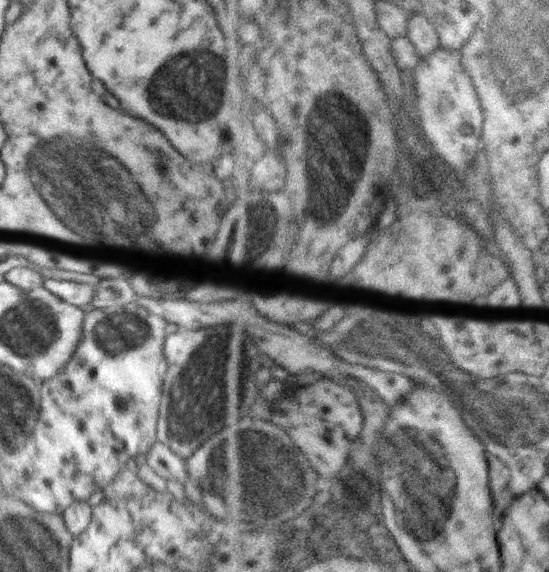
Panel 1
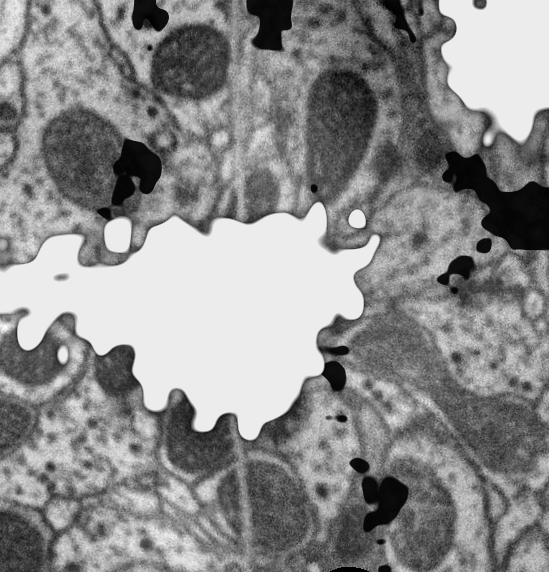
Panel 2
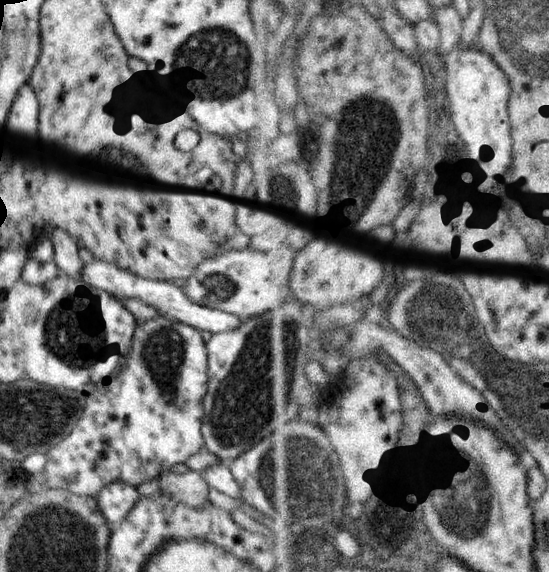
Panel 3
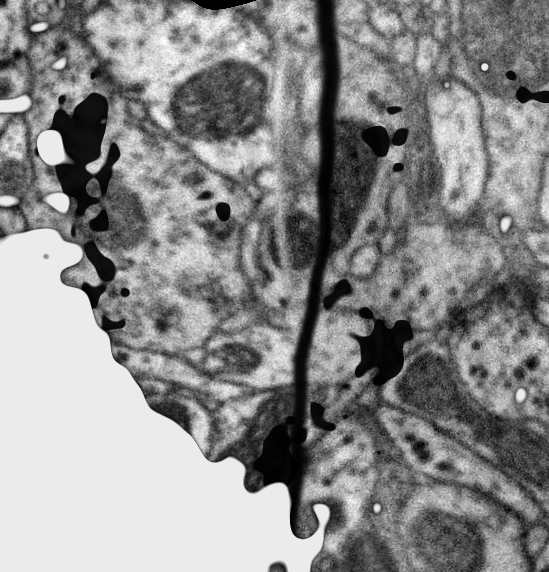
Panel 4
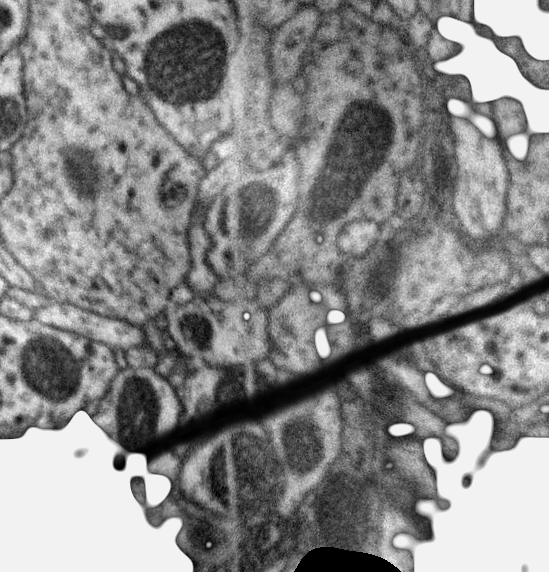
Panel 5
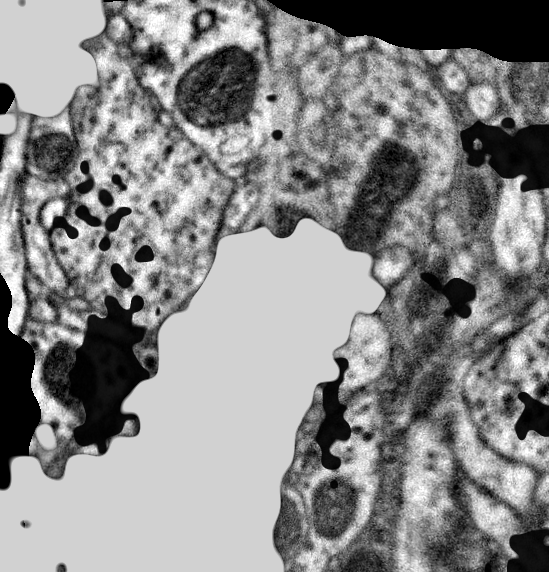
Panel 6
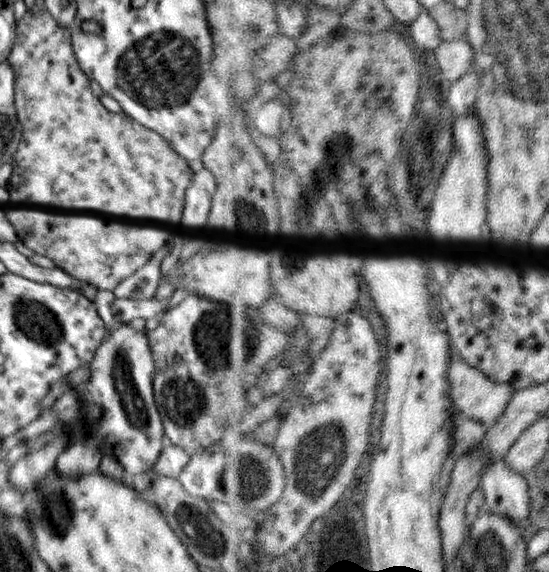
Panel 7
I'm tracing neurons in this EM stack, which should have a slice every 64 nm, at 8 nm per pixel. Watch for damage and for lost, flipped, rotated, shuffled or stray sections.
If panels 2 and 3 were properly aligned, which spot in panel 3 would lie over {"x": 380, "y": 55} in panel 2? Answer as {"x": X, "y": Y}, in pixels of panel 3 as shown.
{"x": 403, "y": 74}

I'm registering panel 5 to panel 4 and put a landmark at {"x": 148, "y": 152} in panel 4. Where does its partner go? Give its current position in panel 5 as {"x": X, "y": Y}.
{"x": 124, "y": 108}

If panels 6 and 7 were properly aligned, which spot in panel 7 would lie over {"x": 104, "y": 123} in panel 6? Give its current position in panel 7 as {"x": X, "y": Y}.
{"x": 48, "y": 104}

